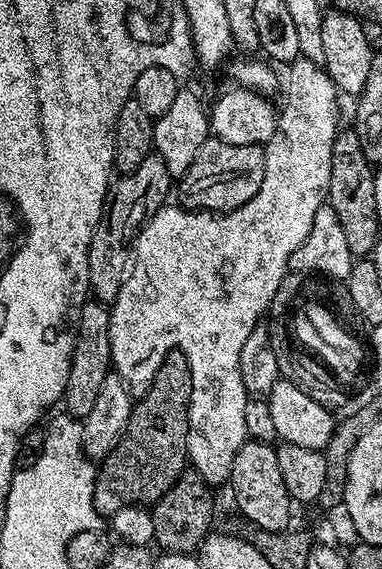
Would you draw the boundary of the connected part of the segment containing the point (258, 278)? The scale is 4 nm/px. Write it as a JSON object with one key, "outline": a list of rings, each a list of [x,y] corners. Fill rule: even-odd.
{"outline":[[[302,56],[293,59],[286,64],[281,74],[281,90],[283,86],[283,110],[278,111],[275,131],[269,141],[265,143],[265,174],[261,186],[257,189],[257,194],[253,196],[244,206],[227,213],[212,213],[206,210],[186,209],[182,205],[164,204],[156,212],[142,230],[135,236],[133,243],[133,257],[129,262],[127,276],[123,280],[123,287],[117,296],[117,300],[110,303],[109,309],[111,319],[109,320],[109,348],[111,349],[111,365],[114,373],[121,376],[121,380],[127,384],[127,389],[132,395],[141,396],[151,386],[153,376],[157,368],[165,360],[165,356],[170,350],[179,350],[189,360],[189,372],[193,376],[193,392],[191,393],[191,403],[189,404],[189,432],[187,433],[187,456],[194,473],[198,474],[208,486],[218,488],[219,485],[226,483],[231,477],[233,460],[237,456],[239,449],[248,442],[245,432],[245,404],[249,401],[249,395],[245,384],[241,384],[241,372],[239,371],[239,361],[241,360],[241,347],[245,345],[245,340],[253,328],[260,325],[262,314],[266,315],[271,309],[271,301],[281,284],[281,280],[289,272],[289,256],[301,248],[305,236],[309,236],[309,227],[313,224],[313,212],[328,201],[328,188],[330,184],[330,164],[333,160],[333,140],[337,131],[340,129],[339,123],[339,98],[340,91],[335,89],[333,80],[328,76],[318,62],[311,62]]]}

